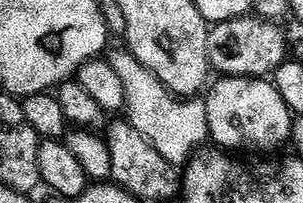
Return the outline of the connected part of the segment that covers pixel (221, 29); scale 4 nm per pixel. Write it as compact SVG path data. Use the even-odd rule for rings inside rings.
M245 16L215 23L209 36L211 67L225 77L267 77L287 61L286 34L280 24L259 16Z

